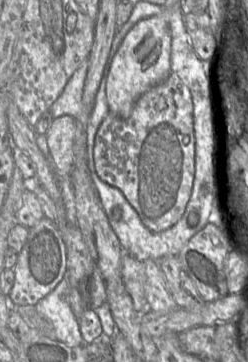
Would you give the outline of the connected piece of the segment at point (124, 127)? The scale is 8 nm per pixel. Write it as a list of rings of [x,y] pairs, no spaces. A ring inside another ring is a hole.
[[[173,72],[143,93],[127,118],[109,113],[97,129],[93,146],[97,176],[123,193],[152,232],[164,231],[182,217],[193,186],[194,156],[192,97]]]

